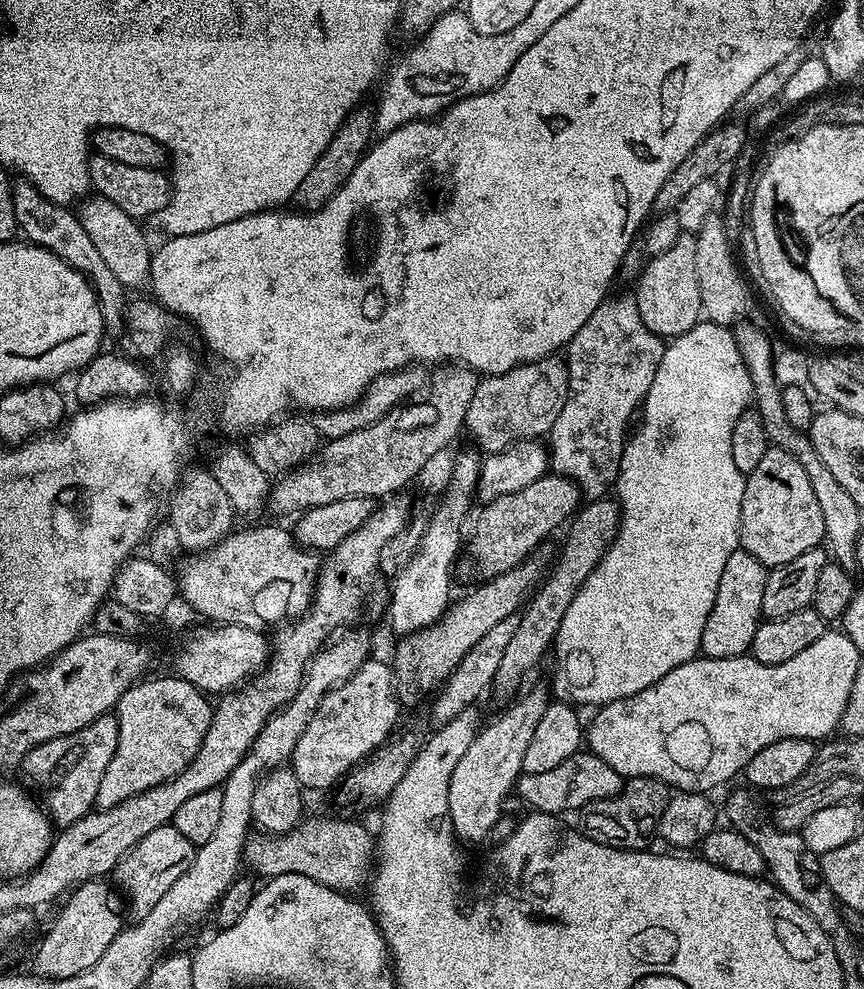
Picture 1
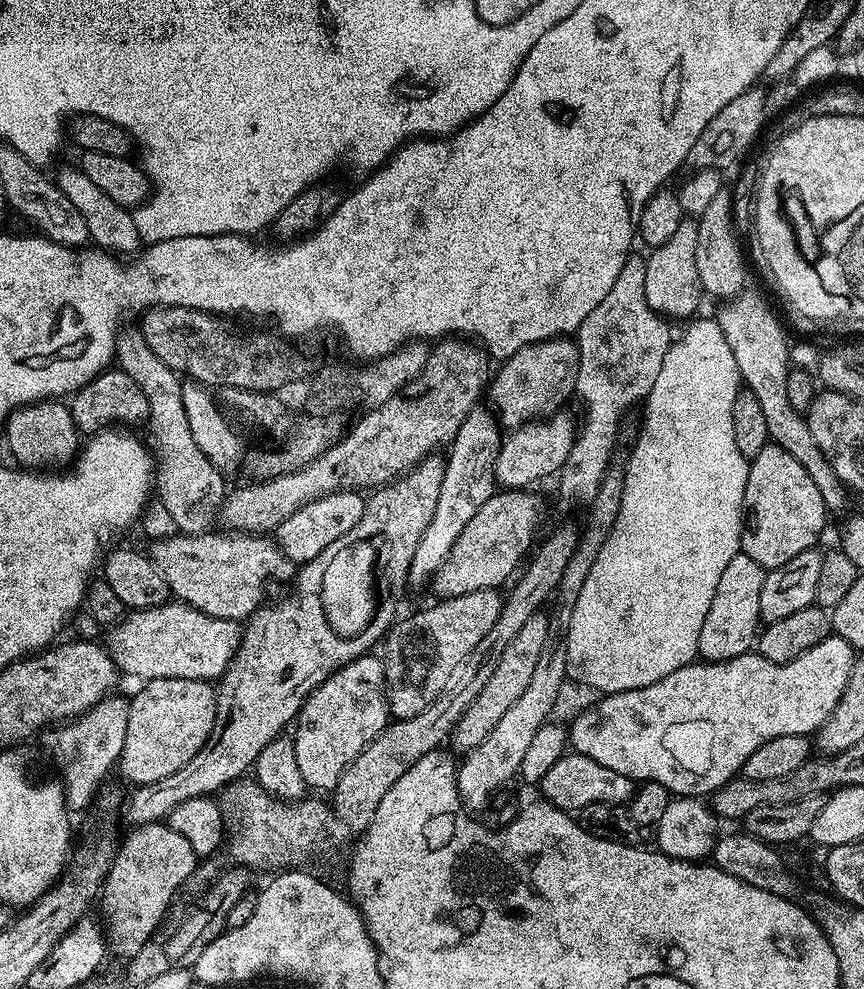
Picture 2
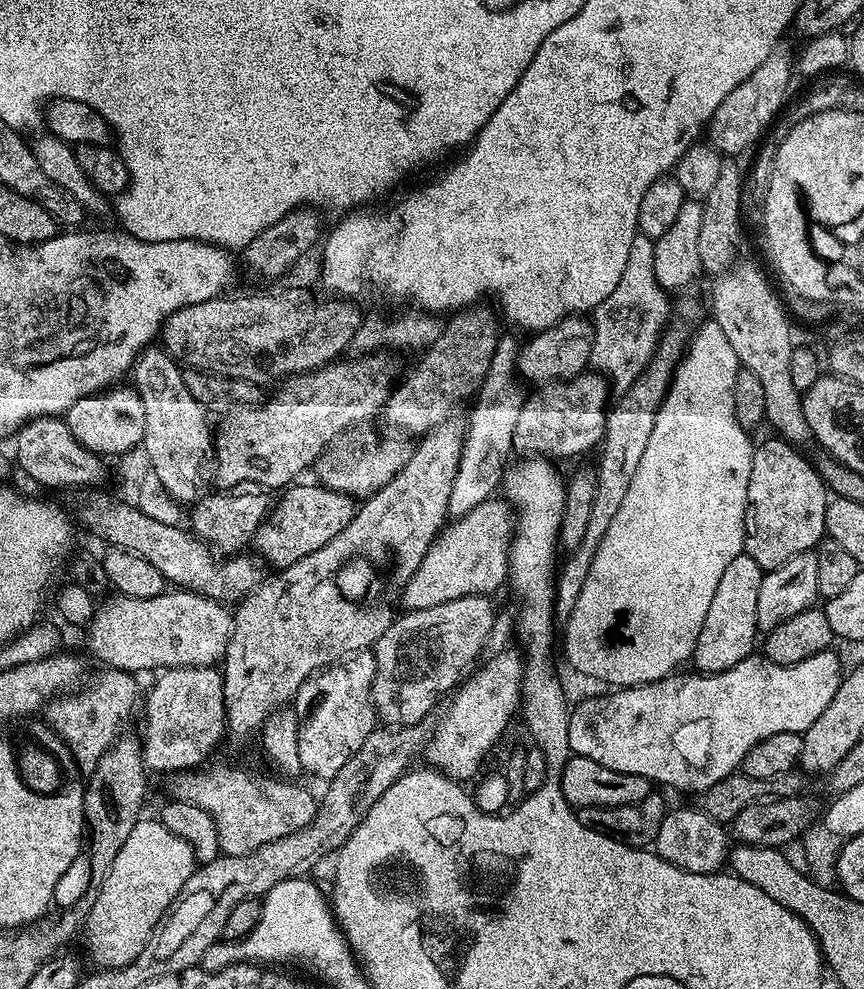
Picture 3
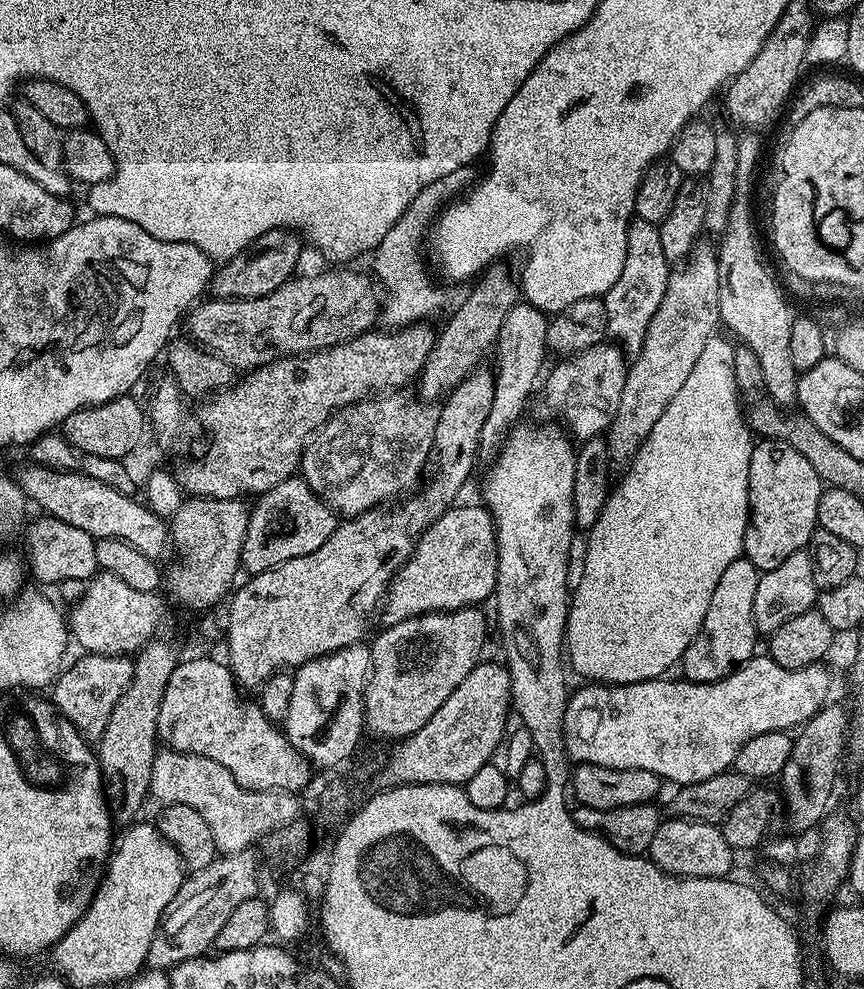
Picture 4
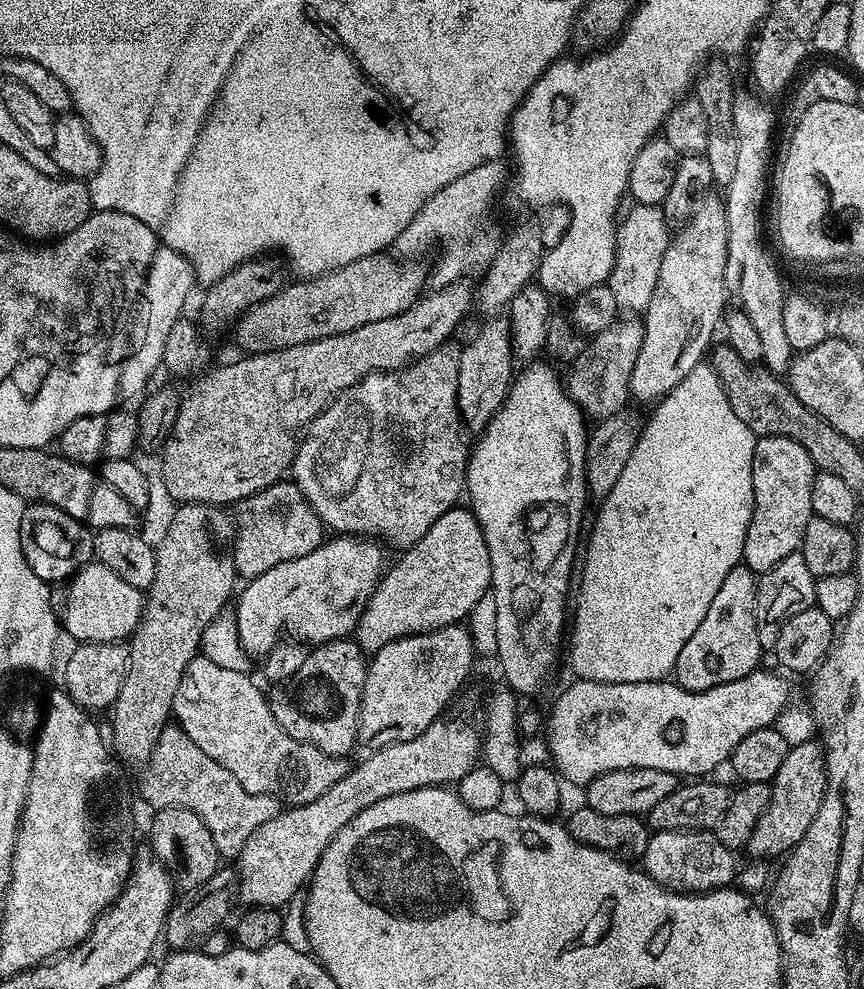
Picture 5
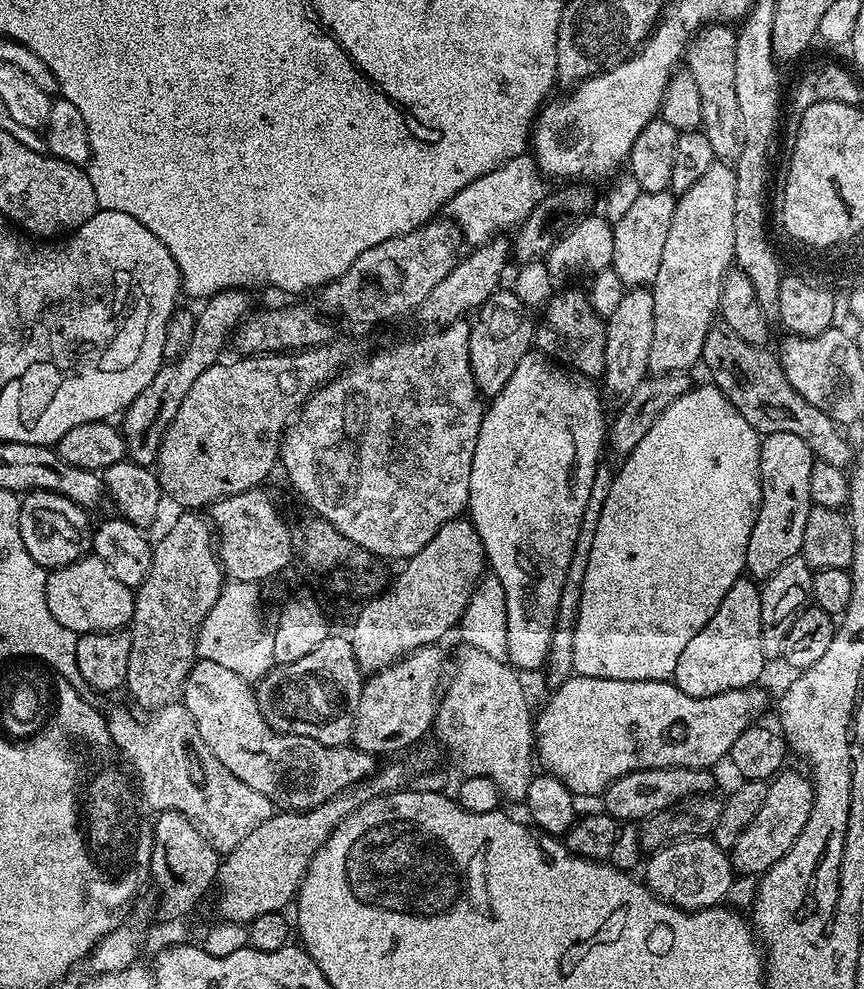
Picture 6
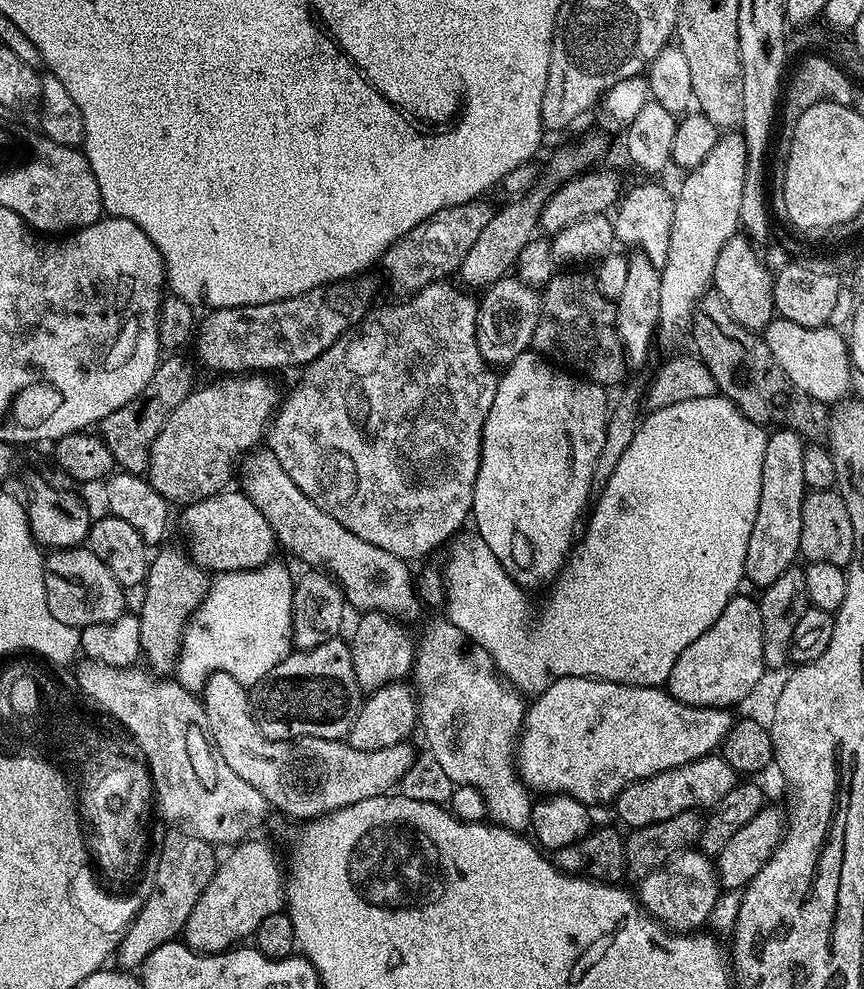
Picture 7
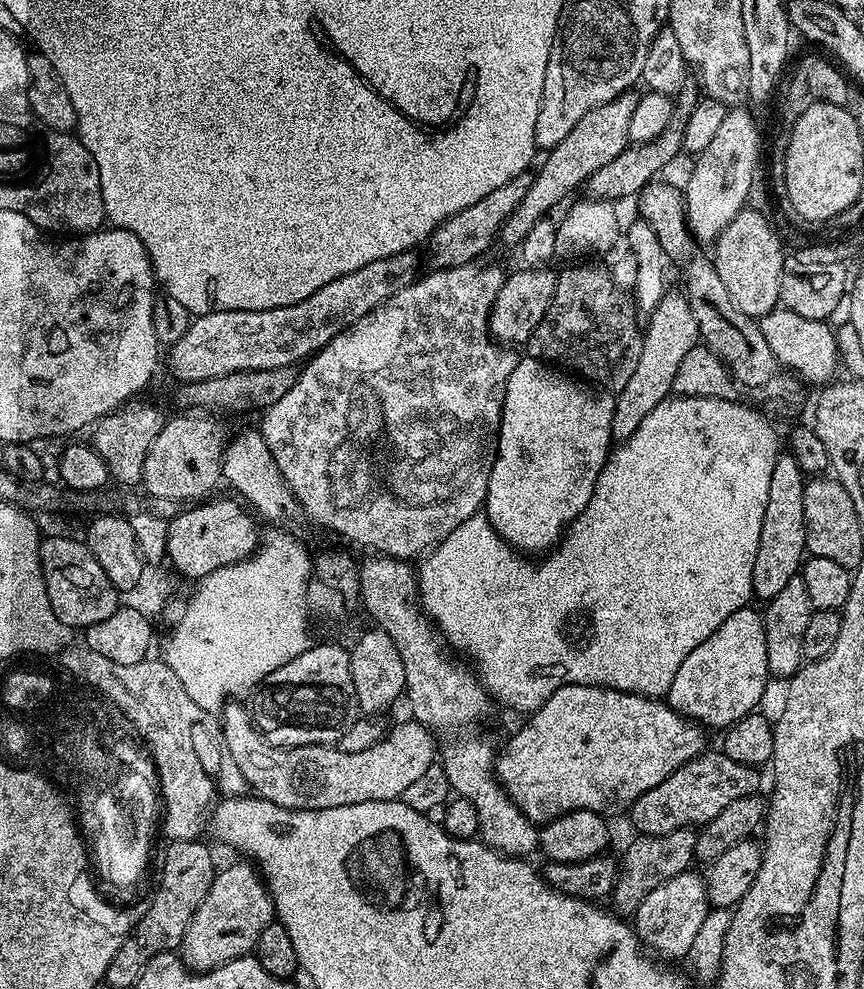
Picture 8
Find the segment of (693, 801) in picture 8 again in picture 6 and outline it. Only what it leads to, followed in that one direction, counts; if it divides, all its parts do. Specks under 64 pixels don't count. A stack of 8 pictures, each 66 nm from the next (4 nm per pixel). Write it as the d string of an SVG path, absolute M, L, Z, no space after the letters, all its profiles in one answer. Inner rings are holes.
M640 768L618 778L602 793L602 808L619 820L639 822L650 814L673 808L679 800L711 793L712 775L711 771L703 768Z

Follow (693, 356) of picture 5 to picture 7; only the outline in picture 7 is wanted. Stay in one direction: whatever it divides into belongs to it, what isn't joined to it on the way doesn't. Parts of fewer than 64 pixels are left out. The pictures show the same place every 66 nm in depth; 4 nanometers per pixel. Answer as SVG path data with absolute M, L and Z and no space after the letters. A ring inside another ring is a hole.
M729 131L716 140L713 150L698 167L689 169L675 193L673 222L667 256L660 268L659 335L668 344L680 344L689 335L692 315L701 298L712 288L714 263L726 242L737 233L742 204L742 183L748 155L741 133Z

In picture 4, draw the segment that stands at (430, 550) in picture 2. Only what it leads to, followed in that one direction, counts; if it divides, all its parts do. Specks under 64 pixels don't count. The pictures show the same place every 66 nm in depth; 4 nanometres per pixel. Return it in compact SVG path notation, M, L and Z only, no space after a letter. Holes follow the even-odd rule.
M518 302L511 308L502 322L502 330L499 331L499 338L496 340L494 357L495 396L494 406L491 407L489 417L482 430L480 447L486 453L495 453L503 443L504 437L511 431L511 428L521 419L528 396L533 392L534 386L538 384L541 377L544 356L547 355L548 344L547 315L537 310L532 304Z

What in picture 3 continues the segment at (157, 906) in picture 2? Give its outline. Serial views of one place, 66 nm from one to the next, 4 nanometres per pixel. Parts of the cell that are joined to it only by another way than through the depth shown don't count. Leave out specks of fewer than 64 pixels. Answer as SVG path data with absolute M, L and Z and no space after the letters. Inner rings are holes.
M141 818L134 830L130 830L122 850L118 850L110 870L106 870L106 878L102 878L102 886L96 891L94 906L90 906L84 920L84 948L96 963L93 965L107 970L132 964L168 915L182 886L186 886L186 878L190 878L197 867L196 855L186 838L178 838L178 834L166 830L159 818Z

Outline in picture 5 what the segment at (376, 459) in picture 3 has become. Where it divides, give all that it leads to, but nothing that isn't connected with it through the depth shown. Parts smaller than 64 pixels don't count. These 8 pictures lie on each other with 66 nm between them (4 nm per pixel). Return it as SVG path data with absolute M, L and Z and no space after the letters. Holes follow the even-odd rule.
M448 346L436 348L420 360L413 360L406 368L371 372L369 376L362 378L357 384L340 393L308 425L302 439L297 443L296 457L292 459L290 476L302 490L304 497L308 499L308 504L320 516L320 521L333 533L375 538L385 545L393 544L397 550L411 548L418 542L418 538L422 538L422 534L426 534L426 530L430 530L430 526L434 526L434 522L438 518L442 518L442 514L446 514L446 510L450 510L459 501L456 499L462 496L466 488L466 469L470 448L469 445L466 446L460 441L460 436L456 433L456 424L458 428L461 423L460 412L456 409L460 357L455 351L451 352L450 349L451 347Z

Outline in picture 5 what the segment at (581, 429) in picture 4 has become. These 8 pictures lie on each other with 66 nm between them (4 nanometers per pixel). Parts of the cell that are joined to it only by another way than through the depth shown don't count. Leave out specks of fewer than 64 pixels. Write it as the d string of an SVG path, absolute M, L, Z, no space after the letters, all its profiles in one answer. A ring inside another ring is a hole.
M617 319L606 330L591 337L592 346L571 365L572 373L566 376L568 395L577 404L585 417L599 422L617 416L625 411L630 400L630 374L634 374L634 361L638 359L638 350L642 350L644 326L639 319Z

